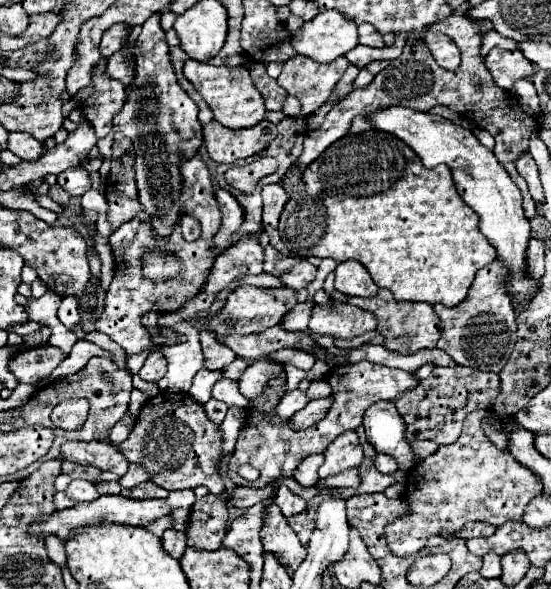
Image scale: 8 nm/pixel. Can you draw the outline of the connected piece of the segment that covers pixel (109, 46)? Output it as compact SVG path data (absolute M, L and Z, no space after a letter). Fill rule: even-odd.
M114 24L110 26L104 34L102 34L102 42L100 42L100 54L104 58L110 58L112 54L116 54L124 42L124 30L128 30L128 26L122 24Z

